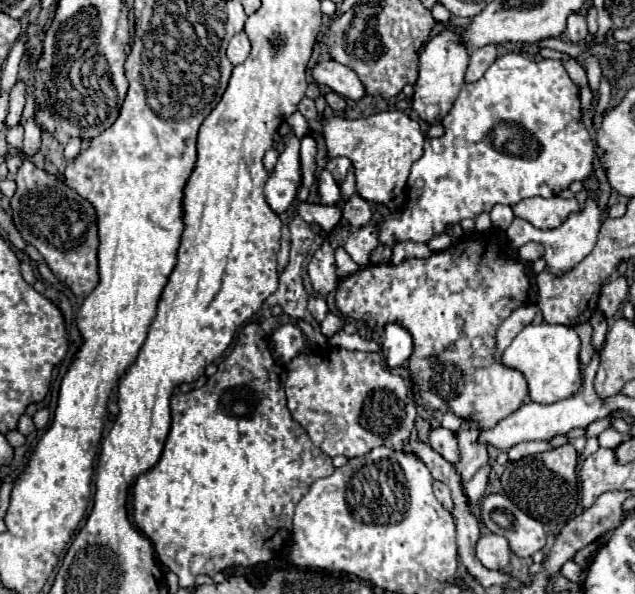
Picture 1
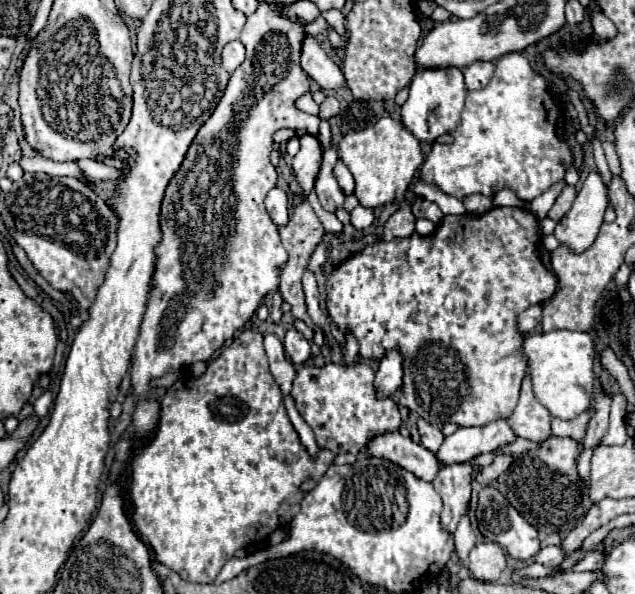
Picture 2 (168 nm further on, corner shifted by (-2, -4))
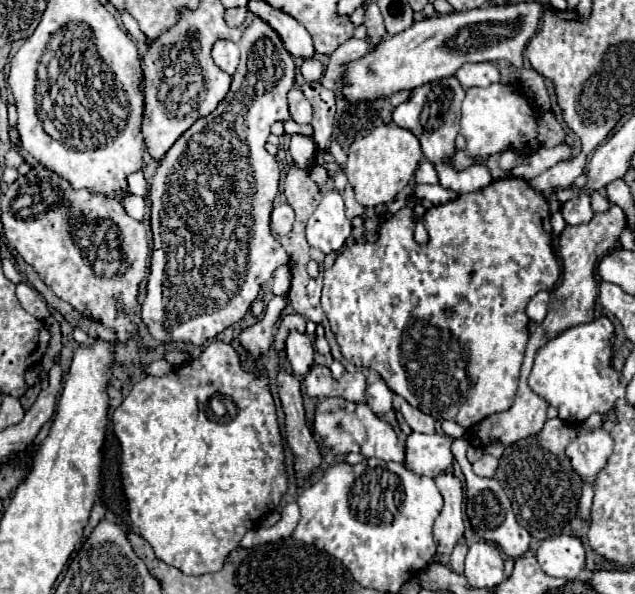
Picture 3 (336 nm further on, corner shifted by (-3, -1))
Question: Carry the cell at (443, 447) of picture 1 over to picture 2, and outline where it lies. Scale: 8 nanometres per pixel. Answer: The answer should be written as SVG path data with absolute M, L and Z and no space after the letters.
M422 418L418 420L418 430L420 430L420 436L422 436L422 446L426 446L430 452L438 452L440 450L440 446L442 446L442 442L444 442L444 434L442 434L442 430L438 428L438 426L432 426L432 424L428 424L428 422L424 422Z

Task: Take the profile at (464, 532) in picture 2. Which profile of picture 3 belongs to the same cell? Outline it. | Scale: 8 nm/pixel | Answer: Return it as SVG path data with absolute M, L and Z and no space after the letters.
M461 539L459 545L451 553L451 567L453 567L455 573L463 573L463 559L465 559L465 555L467 555L467 543L465 543L465 539Z

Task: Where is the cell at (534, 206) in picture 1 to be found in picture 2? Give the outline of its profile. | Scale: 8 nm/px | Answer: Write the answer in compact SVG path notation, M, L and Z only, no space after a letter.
M566 186L566 188L562 190L562 194L556 198L554 206L550 208L548 218L552 218L554 222L560 222L560 220L562 220L562 216L570 210L570 206L572 206L574 198L576 198L576 190L574 190L574 186Z

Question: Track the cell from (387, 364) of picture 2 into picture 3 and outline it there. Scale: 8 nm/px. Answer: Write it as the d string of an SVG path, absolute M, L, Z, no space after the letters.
M381 377L367 387L367 405L377 417L383 417L387 411L391 411L391 389Z

